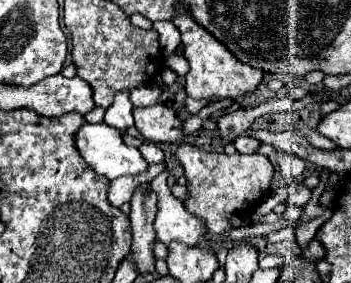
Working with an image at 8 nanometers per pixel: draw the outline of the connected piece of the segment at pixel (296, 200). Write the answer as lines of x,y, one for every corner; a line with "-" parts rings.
304,187
295,193
290,193
287,199
287,203
293,203
295,205
306,205
309,202
311,195
311,190
307,187

